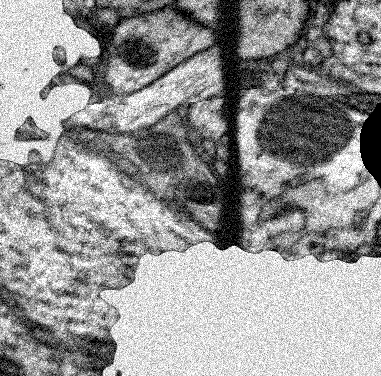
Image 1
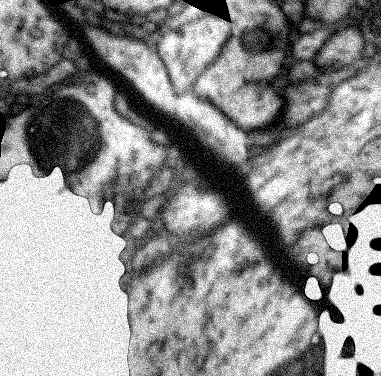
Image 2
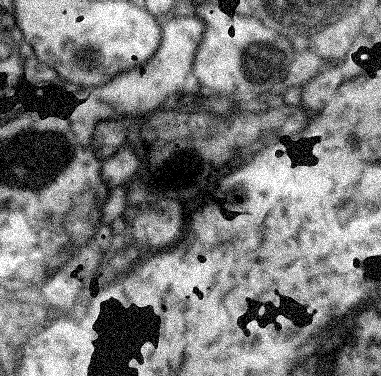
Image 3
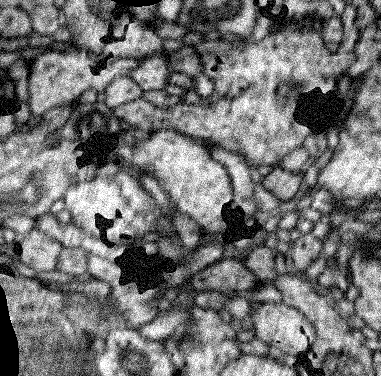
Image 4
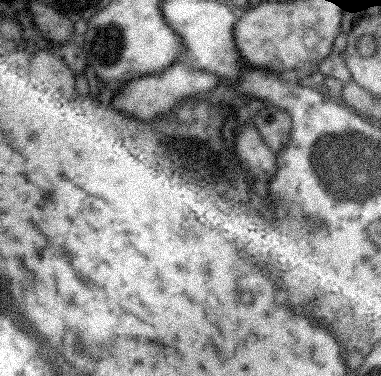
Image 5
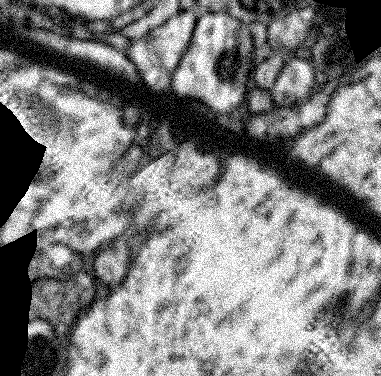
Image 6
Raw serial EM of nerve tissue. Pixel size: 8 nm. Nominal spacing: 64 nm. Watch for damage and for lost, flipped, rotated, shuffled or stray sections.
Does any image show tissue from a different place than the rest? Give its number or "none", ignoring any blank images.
4

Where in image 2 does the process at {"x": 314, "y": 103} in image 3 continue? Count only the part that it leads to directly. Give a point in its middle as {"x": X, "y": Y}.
{"x": 342, "y": 51}

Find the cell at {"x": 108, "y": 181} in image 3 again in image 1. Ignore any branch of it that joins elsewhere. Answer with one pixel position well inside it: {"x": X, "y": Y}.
{"x": 206, "y": 107}

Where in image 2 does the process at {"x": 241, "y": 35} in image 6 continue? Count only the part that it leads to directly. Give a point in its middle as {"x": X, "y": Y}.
{"x": 243, "y": 28}

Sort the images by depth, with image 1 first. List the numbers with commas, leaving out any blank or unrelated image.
1, 2, 6, 5, 3

